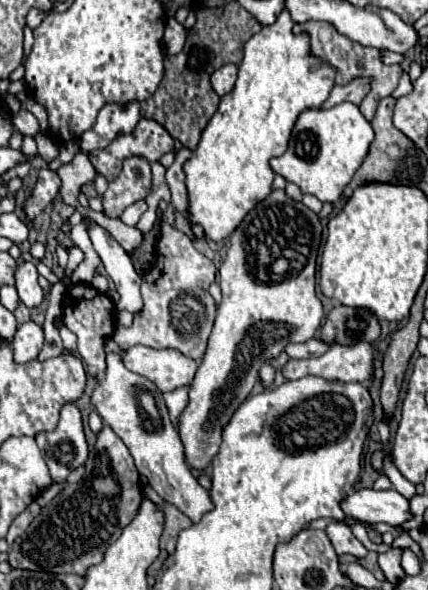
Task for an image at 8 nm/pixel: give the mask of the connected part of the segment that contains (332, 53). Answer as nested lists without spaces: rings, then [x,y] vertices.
[[[303,22],[303,24],[295,24],[295,34],[309,34],[311,54],[315,54],[317,58],[323,58],[329,66],[335,68],[335,82],[337,84],[347,84],[347,82],[351,82],[357,76],[369,76],[369,78],[373,78],[369,94],[359,104],[359,108],[361,108],[361,112],[363,112],[363,116],[367,120],[373,118],[379,100],[383,100],[385,96],[391,96],[391,92],[397,88],[399,78],[403,74],[403,68],[399,64],[385,66],[379,60],[379,50],[369,48],[369,46],[361,46],[359,42],[351,42],[351,38],[339,34],[335,30],[335,26],[331,26],[329,22]]]

